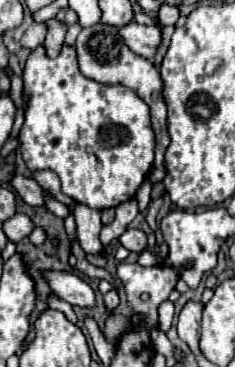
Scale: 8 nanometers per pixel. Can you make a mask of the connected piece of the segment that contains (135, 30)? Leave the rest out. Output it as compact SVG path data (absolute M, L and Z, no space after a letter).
M130 22L128 26L120 28L120 36L132 52L148 60L154 60L154 54L162 42L162 32L158 26L142 26L136 22Z

